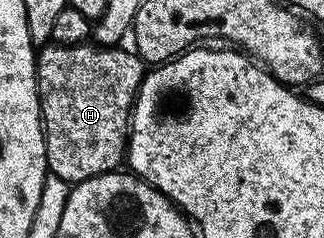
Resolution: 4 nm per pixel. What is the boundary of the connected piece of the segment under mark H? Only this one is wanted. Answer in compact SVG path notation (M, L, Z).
M49 44L39 47L36 55L36 90L40 94L40 116L44 124L44 147L48 161L48 173L62 176L70 184L97 178L100 174L111 174L121 169L128 149L128 132L132 121L132 105L136 102L136 89L142 84L146 73L146 63L139 54L131 49L117 48L114 46L98 46L95 44Z

